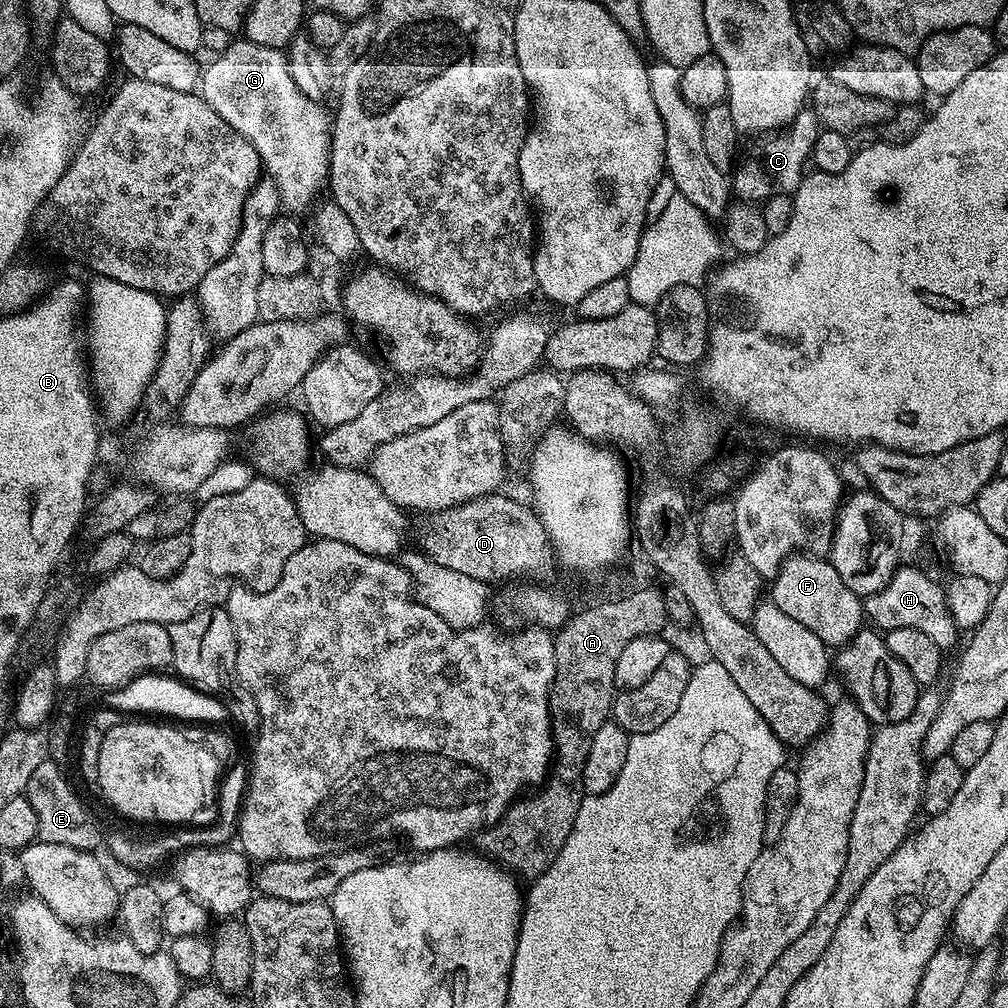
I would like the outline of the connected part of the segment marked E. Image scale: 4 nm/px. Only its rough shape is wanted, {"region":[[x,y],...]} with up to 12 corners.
{"region":[[55,759],[26,793],[45,844],[101,847],[102,831]]}

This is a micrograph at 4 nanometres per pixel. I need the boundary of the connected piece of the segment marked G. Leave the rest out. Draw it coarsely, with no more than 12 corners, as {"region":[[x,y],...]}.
{"region":[[237,38],[198,92],[301,214],[328,178],[330,116],[281,49]]}

